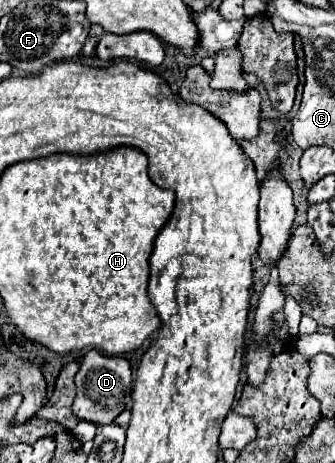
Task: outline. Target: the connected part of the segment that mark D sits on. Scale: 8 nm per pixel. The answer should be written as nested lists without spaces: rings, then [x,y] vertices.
[[[89,350],[81,360],[75,384],[77,384],[77,398],[73,404],[73,412],[81,420],[105,426],[111,424],[127,408],[131,396],[131,366],[123,356],[103,356],[97,350]]]

